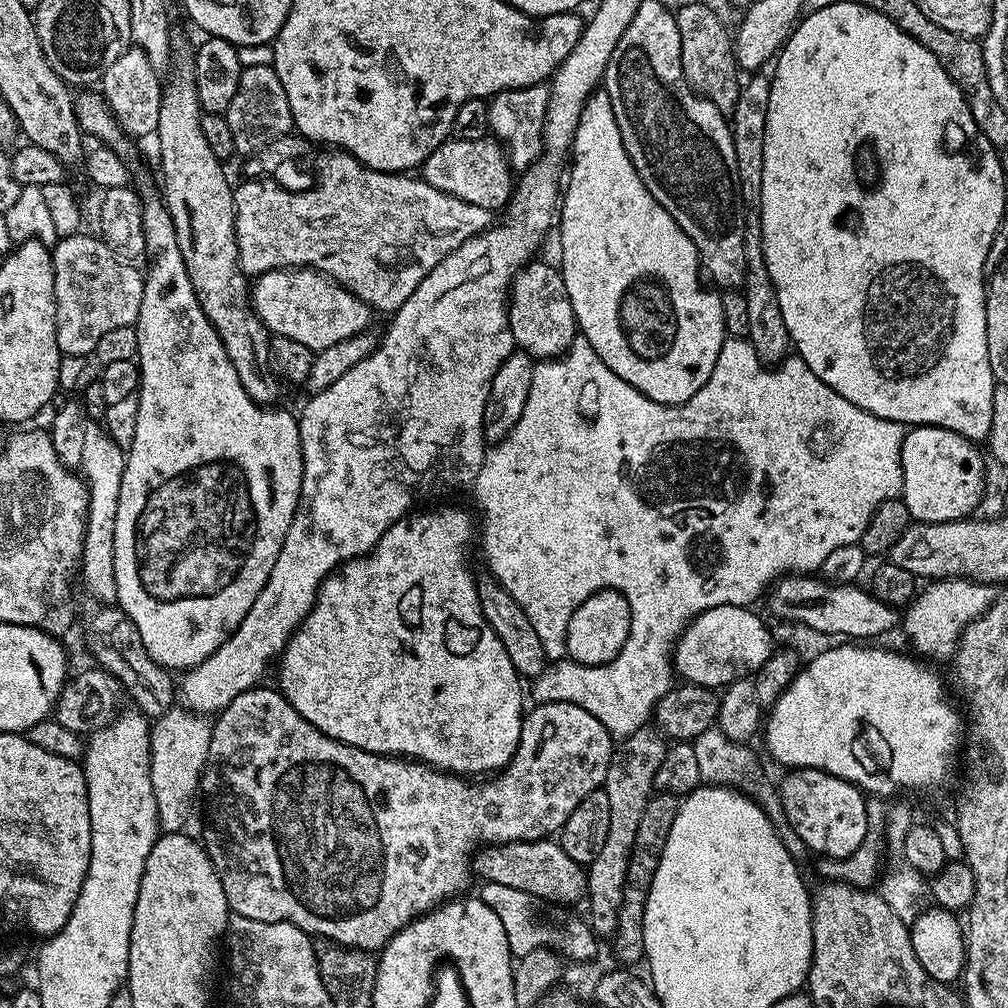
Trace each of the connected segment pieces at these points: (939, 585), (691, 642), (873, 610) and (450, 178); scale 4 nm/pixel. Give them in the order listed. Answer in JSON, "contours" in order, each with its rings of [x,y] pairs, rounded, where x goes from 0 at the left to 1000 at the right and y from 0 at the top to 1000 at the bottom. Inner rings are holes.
{"contours":[[[[944,573],[939,577],[925,577],[921,583],[912,588],[900,600],[899,608],[895,611],[895,623],[901,630],[901,635],[910,643],[908,646],[914,652],[938,651],[943,653],[948,650],[948,641],[952,638],[952,630],[956,622],[966,617],[974,608],[981,603],[986,594],[985,580],[971,575],[959,573]]],[[[708,601],[708,605],[700,605],[684,615],[669,640],[670,670],[679,671],[675,673],[682,678],[707,685],[745,672],[768,646],[761,621],[746,606],[742,601]]],[[[783,569],[770,576],[761,588],[762,603],[770,611],[779,611],[790,619],[799,619],[810,627],[818,627],[821,631],[829,633],[853,633],[849,631],[873,631],[885,622],[890,622],[891,607],[888,602],[882,602],[877,596],[866,591],[860,582],[851,582],[848,578],[822,577],[810,569]]],[[[445,137],[430,149],[427,157],[419,164],[419,177],[431,188],[438,188],[438,192],[446,192],[458,200],[466,200],[466,204],[478,204],[483,210],[491,211],[492,206],[499,207],[508,197],[510,189],[510,171],[506,166],[501,148],[491,138],[453,139]]]]}

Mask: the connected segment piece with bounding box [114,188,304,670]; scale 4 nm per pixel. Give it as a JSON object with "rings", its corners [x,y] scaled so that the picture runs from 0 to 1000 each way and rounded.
{"rings":[[[151,187],[141,190],[141,228],[145,228],[145,244],[142,257],[147,258],[147,268],[142,271],[143,287],[141,288],[140,308],[133,322],[137,331],[135,357],[138,362],[137,386],[137,424],[133,426],[133,438],[125,446],[121,482],[117,490],[117,514],[113,518],[113,573],[115,574],[115,599],[123,606],[137,623],[141,639],[148,647],[154,659],[164,665],[186,665],[194,663],[212,645],[220,641],[236,625],[240,613],[252,601],[252,593],[260,589],[272,558],[276,558],[276,546],[284,538],[284,526],[288,526],[294,503],[298,497],[300,466],[302,455],[298,445],[298,423],[293,412],[277,409],[277,404],[255,401],[244,391],[236,375],[236,367],[224,351],[224,343],[216,327],[206,318],[206,313],[200,308],[188,284],[188,272],[185,272],[185,260],[181,260],[181,248],[177,245],[177,232],[173,232],[173,220],[163,202],[160,191]]]}

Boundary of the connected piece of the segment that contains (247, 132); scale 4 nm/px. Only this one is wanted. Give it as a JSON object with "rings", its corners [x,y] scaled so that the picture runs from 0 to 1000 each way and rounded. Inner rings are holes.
{"rings":[[[264,62],[239,68],[236,88],[222,114],[232,136],[234,150],[240,155],[259,150],[258,147],[264,147],[275,136],[287,134],[293,126],[284,89],[274,68]]]}

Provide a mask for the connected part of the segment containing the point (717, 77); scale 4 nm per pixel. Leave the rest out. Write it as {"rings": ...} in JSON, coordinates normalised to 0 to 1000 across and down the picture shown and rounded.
{"rings":[[[679,4],[676,8],[672,7],[670,13],[677,42],[679,79],[693,95],[708,101],[714,111],[725,113],[732,101],[736,78],[734,79],[735,72],[732,70],[724,28],[722,32],[721,26],[714,21],[713,14],[702,4]]]}

